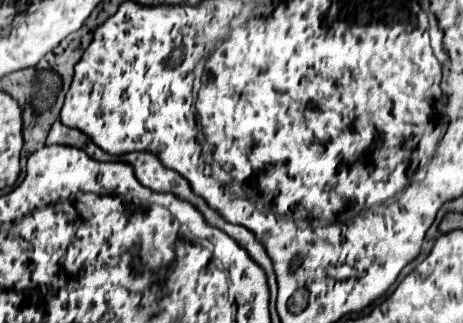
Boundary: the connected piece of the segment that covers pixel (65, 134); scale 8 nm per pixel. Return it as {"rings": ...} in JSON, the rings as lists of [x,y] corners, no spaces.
{"rings":[[[57,120],[49,132],[49,138],[46,139],[46,145],[67,144],[67,146],[75,146],[81,148],[83,152],[87,152],[87,156],[91,156],[93,160],[113,160],[107,152],[103,152],[101,148],[97,148],[89,136],[85,136],[83,132],[69,128],[65,124],[61,124],[61,120]]]}

